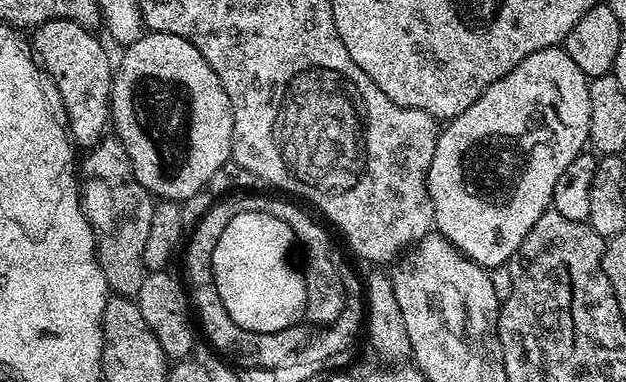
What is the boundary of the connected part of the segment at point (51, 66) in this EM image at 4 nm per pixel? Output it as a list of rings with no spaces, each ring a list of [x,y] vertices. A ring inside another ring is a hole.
[[[66,20],[43,22],[32,36],[32,51],[40,67],[59,90],[59,98],[65,106],[64,119],[74,145],[81,150],[94,148],[106,135],[111,124],[109,95],[113,89],[115,68],[111,60],[109,64],[104,46],[93,37],[96,35],[90,29]]]

